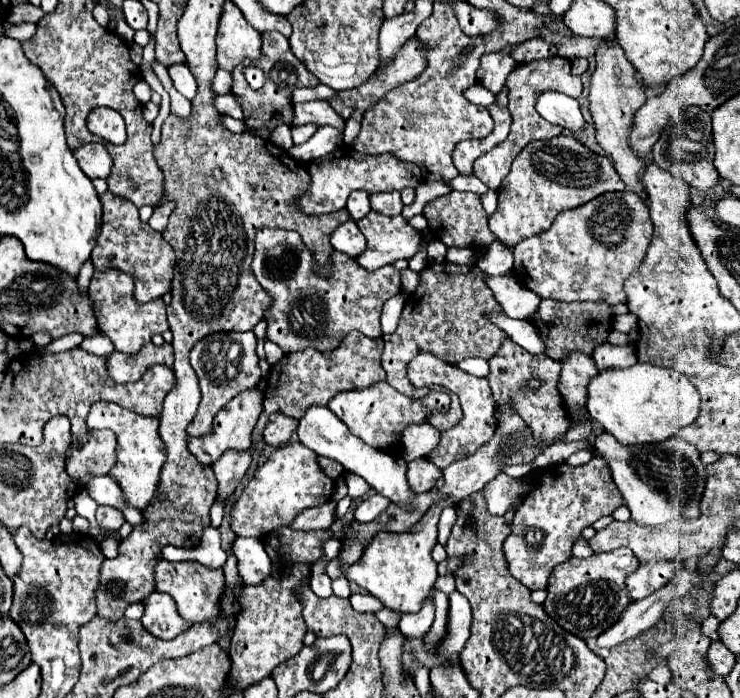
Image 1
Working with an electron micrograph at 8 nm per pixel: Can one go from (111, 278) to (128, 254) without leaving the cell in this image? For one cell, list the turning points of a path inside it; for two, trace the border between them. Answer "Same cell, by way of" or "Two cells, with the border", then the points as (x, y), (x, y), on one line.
Two cells, with the border (95, 270), (106, 270), (110, 267), (116, 267), (120, 271), (131, 273), (135, 279), (134, 295), (139, 302), (147, 303), (162, 297)

